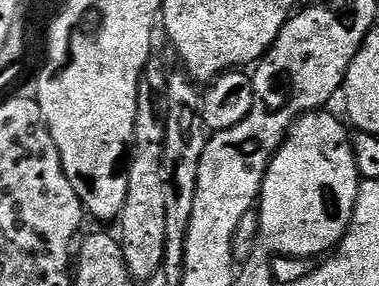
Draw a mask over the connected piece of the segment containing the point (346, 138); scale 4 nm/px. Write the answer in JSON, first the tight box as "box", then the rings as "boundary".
{"box":[256,108,360,260],"boundary":[[[323,108],[312,114],[304,114],[294,123],[282,141],[282,147],[274,154],[262,181],[262,193],[256,206],[258,229],[261,241],[275,255],[314,260],[317,254],[325,255],[333,251],[350,227],[360,185],[354,143],[347,123],[328,111],[329,109]]]}

